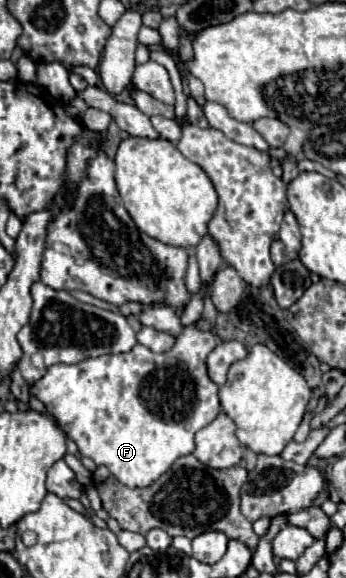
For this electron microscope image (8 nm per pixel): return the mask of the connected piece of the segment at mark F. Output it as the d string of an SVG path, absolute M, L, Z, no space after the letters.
M186 326L176 338L174 348L164 354L136 344L130 352L86 358L72 366L50 366L48 372L30 386L30 396L36 396L46 406L62 430L76 442L82 456L92 458L98 466L106 466L122 484L144 488L158 480L174 460L190 454L194 450L194 434L220 414L218 386L206 372L206 356L214 346L216 336L212 332Z

